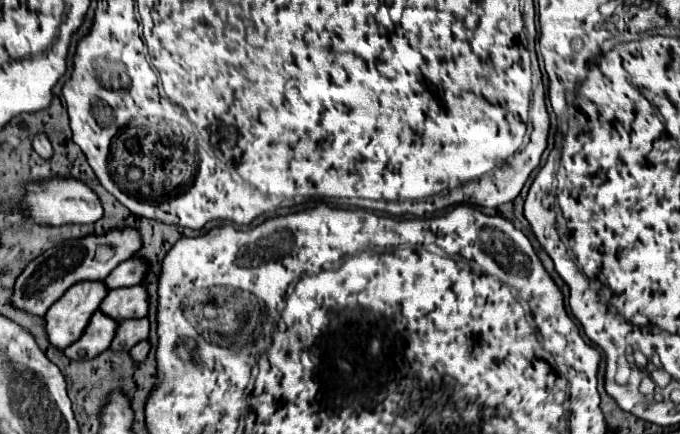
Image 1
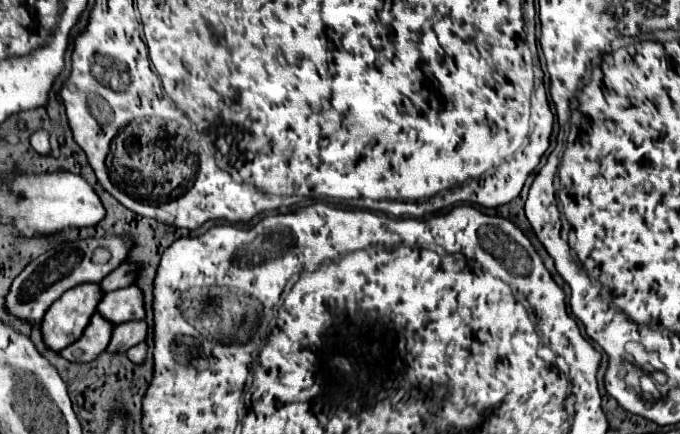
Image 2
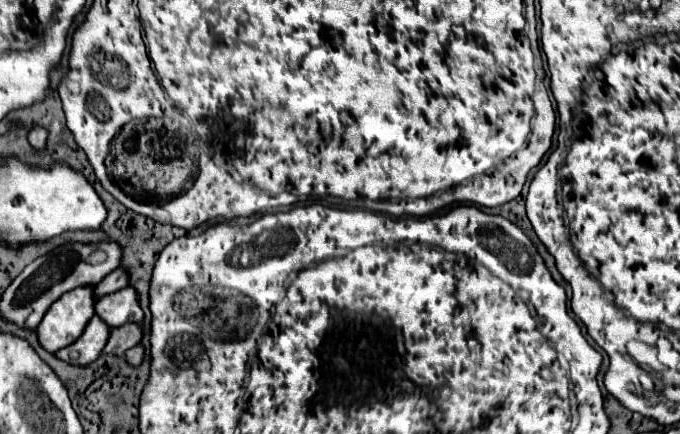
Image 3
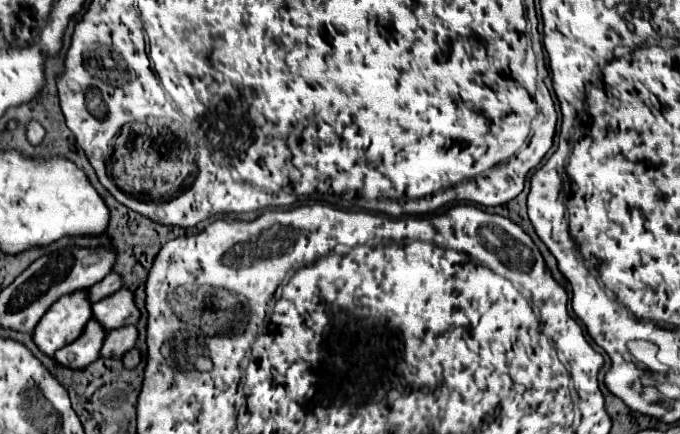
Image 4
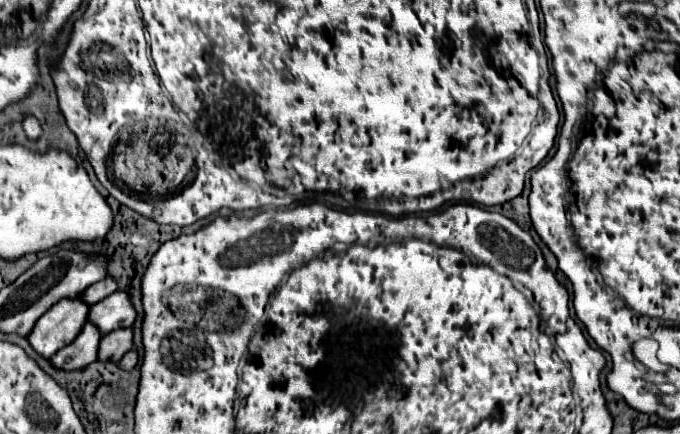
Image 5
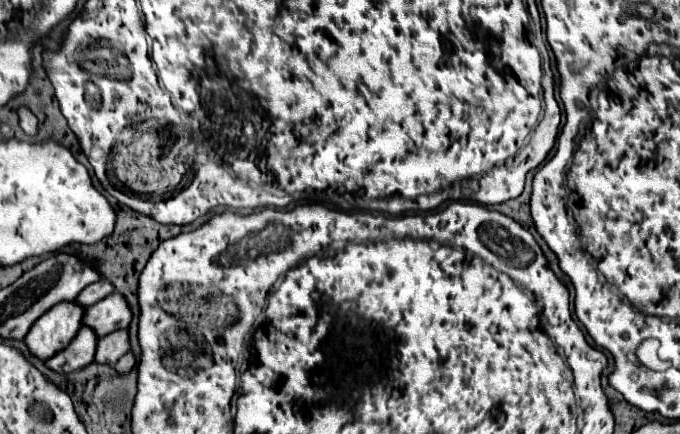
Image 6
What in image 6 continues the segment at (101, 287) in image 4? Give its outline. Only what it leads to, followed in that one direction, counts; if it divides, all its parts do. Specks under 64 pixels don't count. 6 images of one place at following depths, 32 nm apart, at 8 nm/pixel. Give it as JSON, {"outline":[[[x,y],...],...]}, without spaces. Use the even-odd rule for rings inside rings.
{"outline":[[[98,280],[98,282],[86,286],[86,288],[76,296],[74,302],[76,302],[78,306],[82,306],[82,308],[88,308],[88,306],[100,302],[102,298],[106,298],[108,294],[112,294],[112,284],[104,284],[102,280]]]}

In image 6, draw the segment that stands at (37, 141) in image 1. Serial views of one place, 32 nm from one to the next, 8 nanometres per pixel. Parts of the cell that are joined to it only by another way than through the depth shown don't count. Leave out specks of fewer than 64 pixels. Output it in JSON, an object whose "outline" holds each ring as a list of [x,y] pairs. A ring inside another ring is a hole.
{"outline":[[[26,106],[18,108],[18,118],[20,118],[20,128],[22,128],[26,134],[36,136],[38,120],[36,120],[36,116],[30,112],[30,108],[26,108]]]}

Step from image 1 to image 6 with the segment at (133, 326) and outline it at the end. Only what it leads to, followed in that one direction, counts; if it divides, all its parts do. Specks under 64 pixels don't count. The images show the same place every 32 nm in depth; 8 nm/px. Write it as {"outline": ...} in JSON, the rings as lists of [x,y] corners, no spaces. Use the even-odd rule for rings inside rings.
{"outline":[[[120,330],[120,332],[112,332],[104,338],[98,338],[96,342],[96,354],[94,354],[94,362],[96,364],[116,364],[126,352],[130,350],[130,342],[128,342],[128,332]]]}

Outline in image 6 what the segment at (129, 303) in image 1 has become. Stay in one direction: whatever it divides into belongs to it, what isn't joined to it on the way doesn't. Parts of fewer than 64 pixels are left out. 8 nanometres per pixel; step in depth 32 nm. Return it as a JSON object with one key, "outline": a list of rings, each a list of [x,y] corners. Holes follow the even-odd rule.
{"outline":[[[106,296],[92,308],[84,310],[82,324],[88,326],[92,332],[96,332],[98,338],[114,332],[114,330],[126,330],[132,320],[132,312],[128,304],[124,304],[122,296]]]}

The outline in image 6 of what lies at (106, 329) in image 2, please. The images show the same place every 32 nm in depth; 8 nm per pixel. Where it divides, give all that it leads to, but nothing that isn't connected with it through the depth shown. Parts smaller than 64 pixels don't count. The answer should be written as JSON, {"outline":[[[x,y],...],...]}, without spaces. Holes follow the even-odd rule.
{"outline":[[[80,328],[78,334],[72,338],[72,342],[60,350],[56,356],[52,356],[46,366],[58,374],[70,374],[76,372],[92,362],[92,356],[96,352],[96,334],[90,328]]]}

